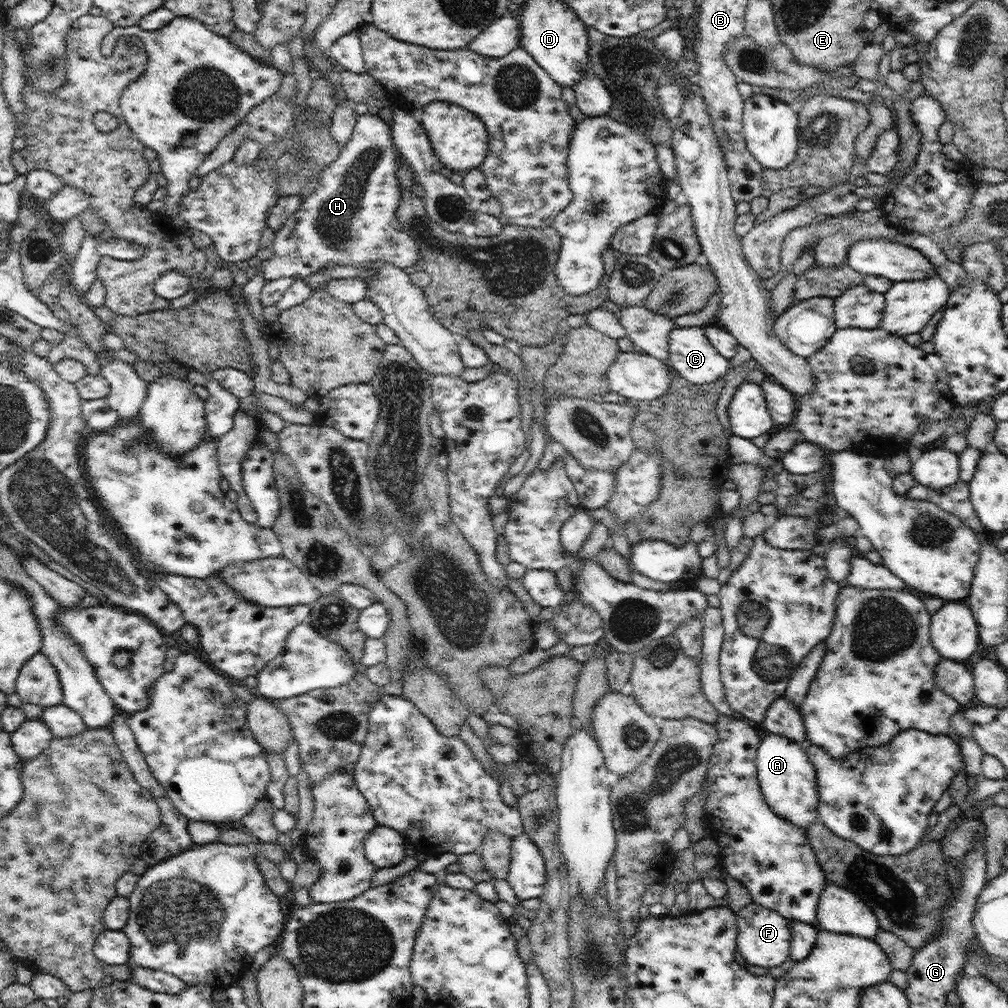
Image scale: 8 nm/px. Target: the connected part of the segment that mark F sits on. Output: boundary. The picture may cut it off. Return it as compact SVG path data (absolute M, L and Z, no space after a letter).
M752 901L741 908L736 914L737 950L749 964L763 966L764 968L775 967L784 964L791 956L792 923L790 919L782 916L770 908L764 908Z

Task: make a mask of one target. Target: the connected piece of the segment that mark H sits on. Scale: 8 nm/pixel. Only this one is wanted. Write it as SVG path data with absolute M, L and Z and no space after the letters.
M369 112L362 116L357 116L357 121L347 146L342 149L340 156L336 158L333 163L330 163L330 165L326 165L326 169L322 171L320 187L318 187L314 193L310 193L310 195L302 201L299 209L290 216L278 231L275 232L276 238L274 238L271 245L271 258L266 260L265 264L263 264L264 280L266 282L278 280L282 277L293 278L294 281L297 279L305 279L312 274L324 273L325 269L328 269L330 266L363 265L363 263L381 261L406 270L409 267L420 265L421 255L419 254L419 249L414 243L414 240L412 240L409 235L403 233L396 216L400 199L402 199L402 192L404 192L398 180L398 172L396 172L396 169L398 169L398 159L402 159L402 156L400 156L400 152L398 152L396 146L392 144L392 134L390 134L390 129L391 125L386 123L380 116L376 116L376 114L371 114Z

